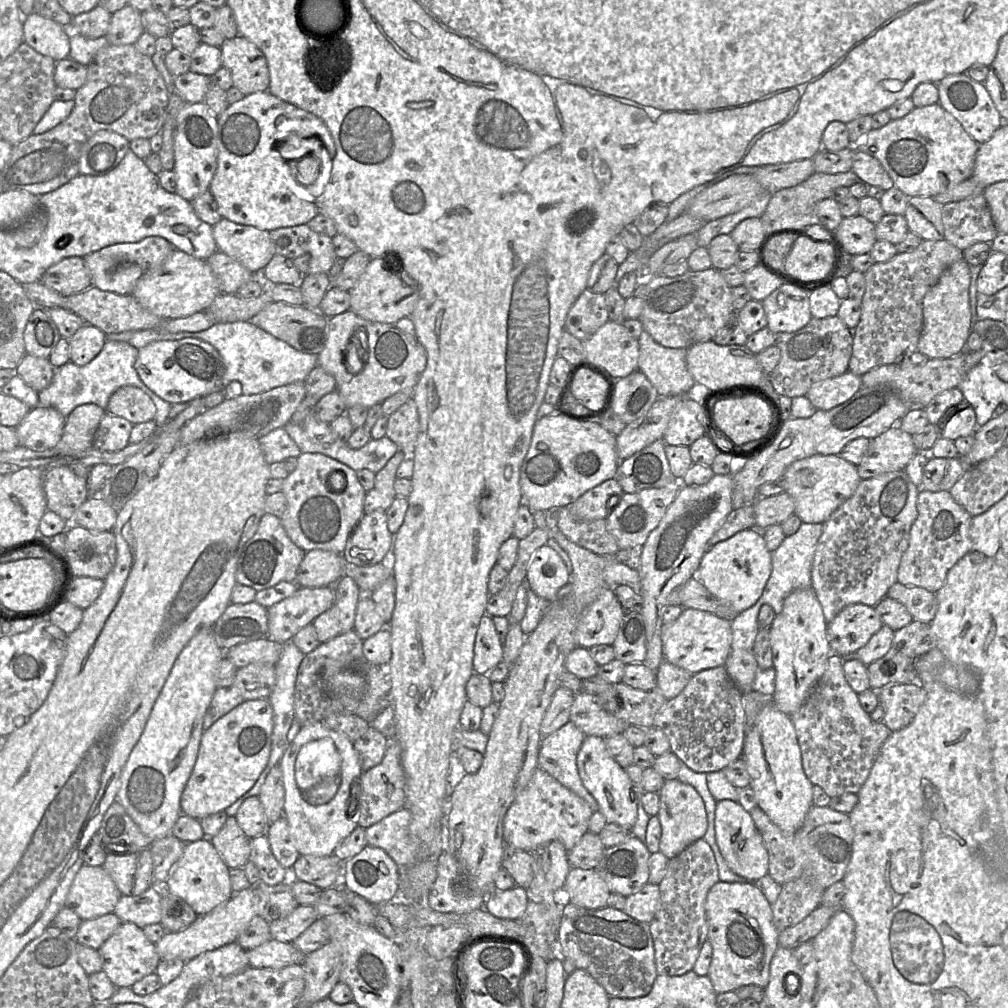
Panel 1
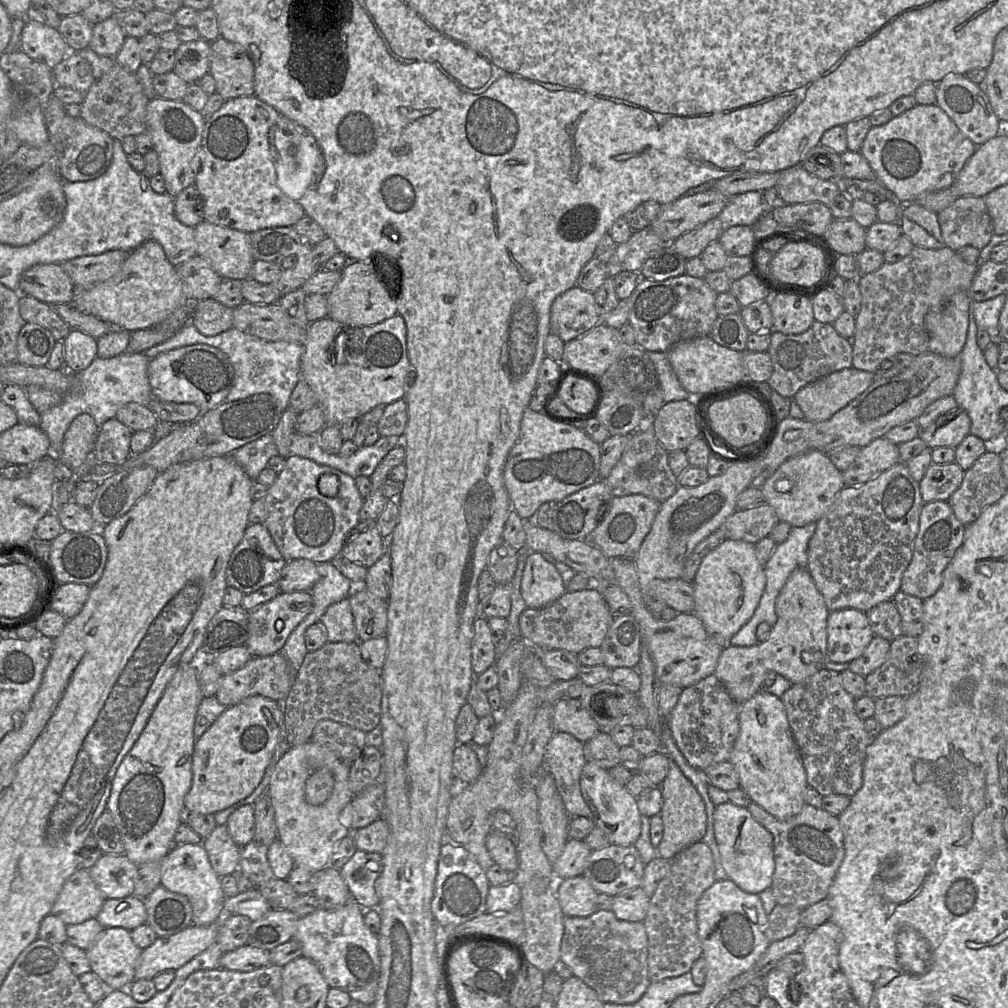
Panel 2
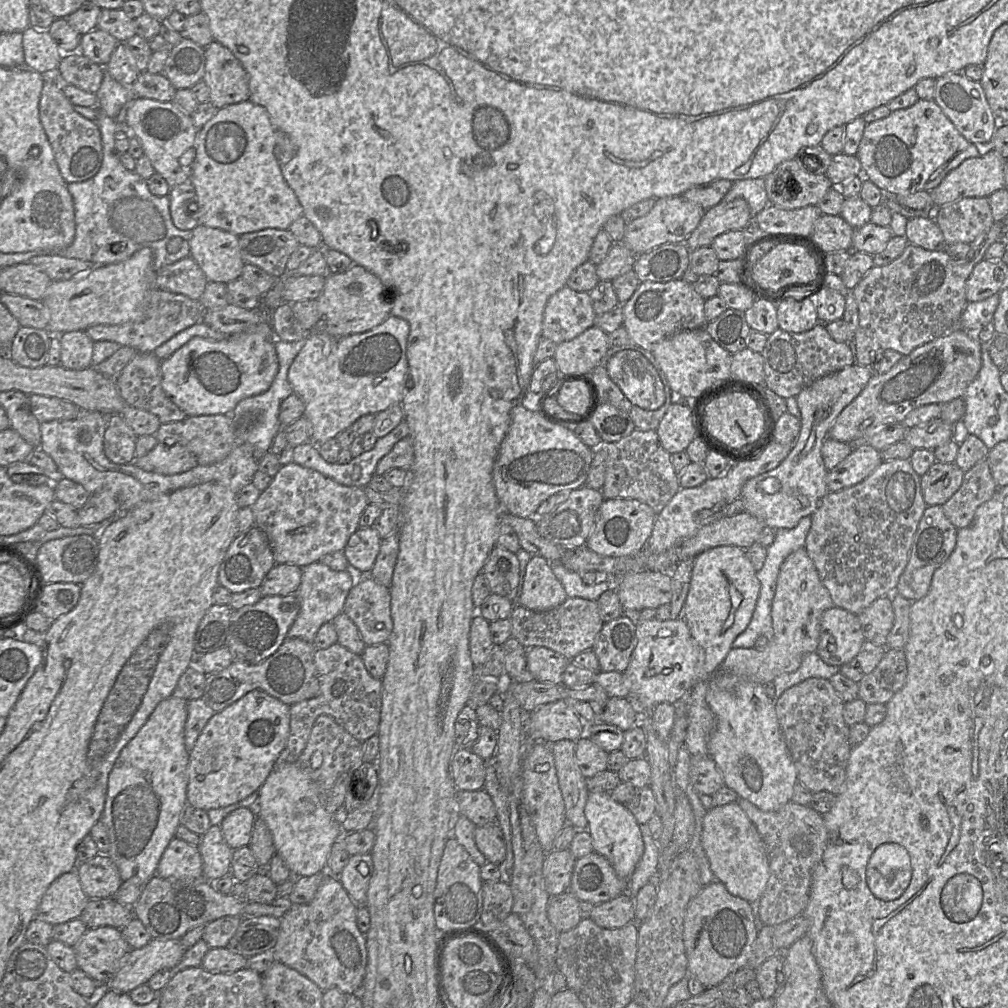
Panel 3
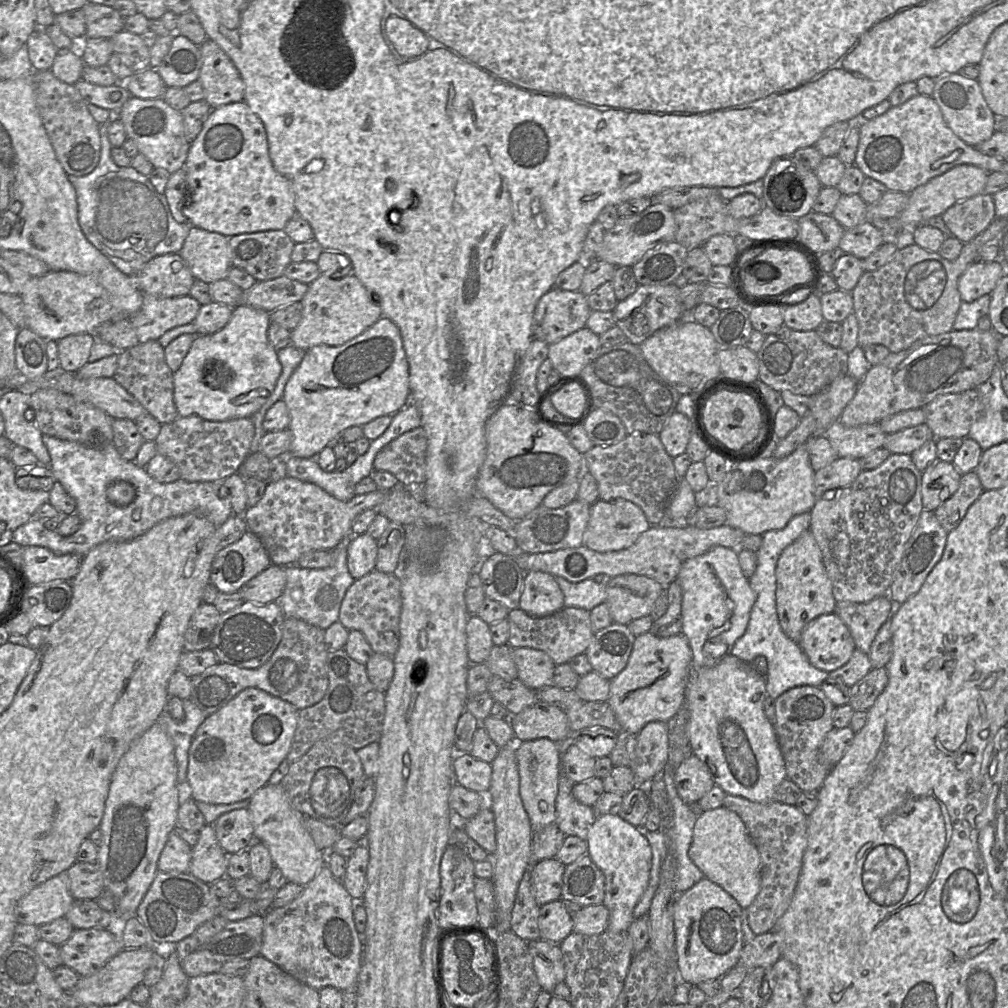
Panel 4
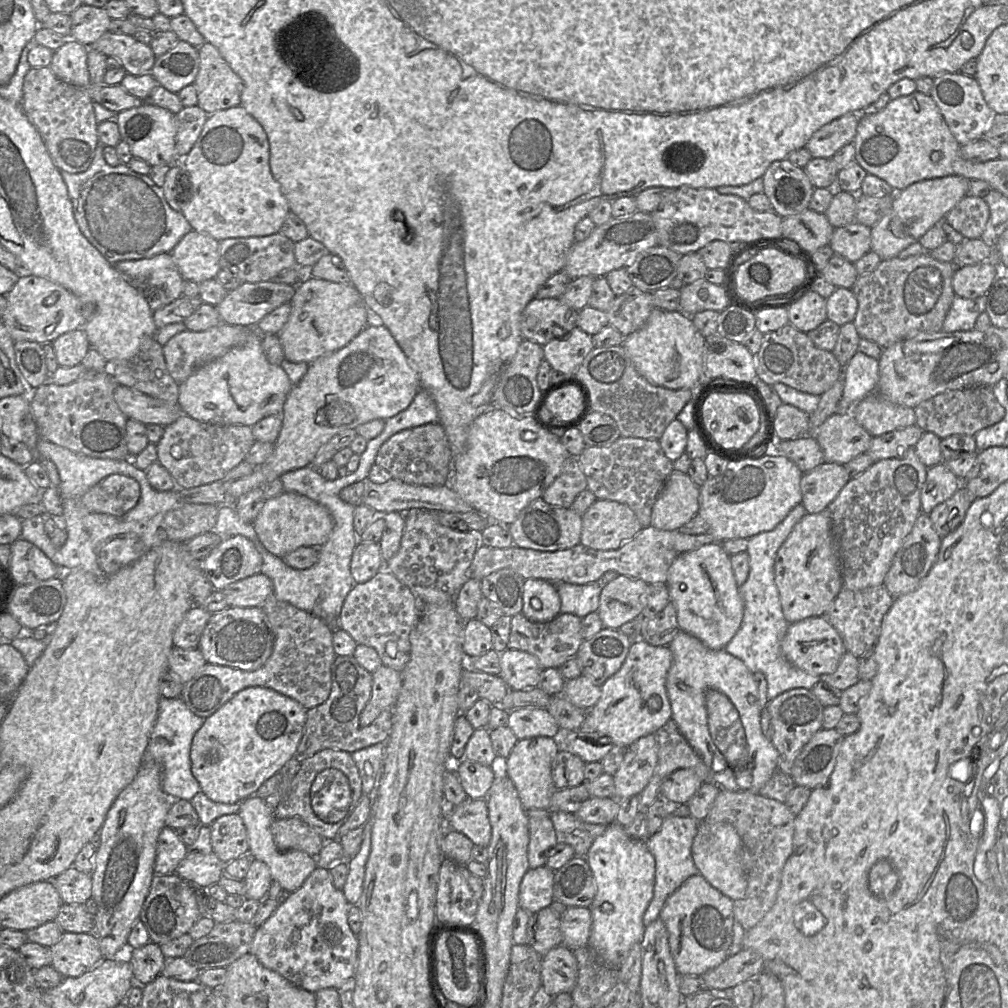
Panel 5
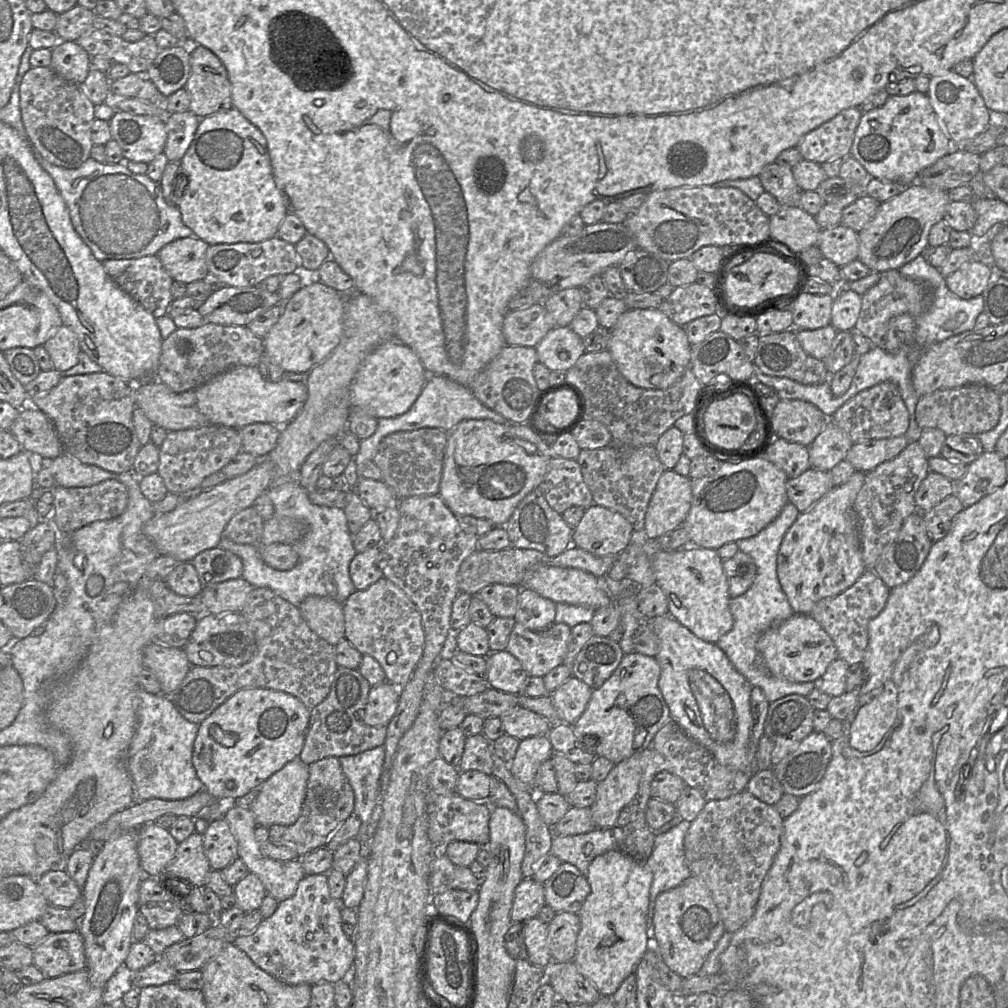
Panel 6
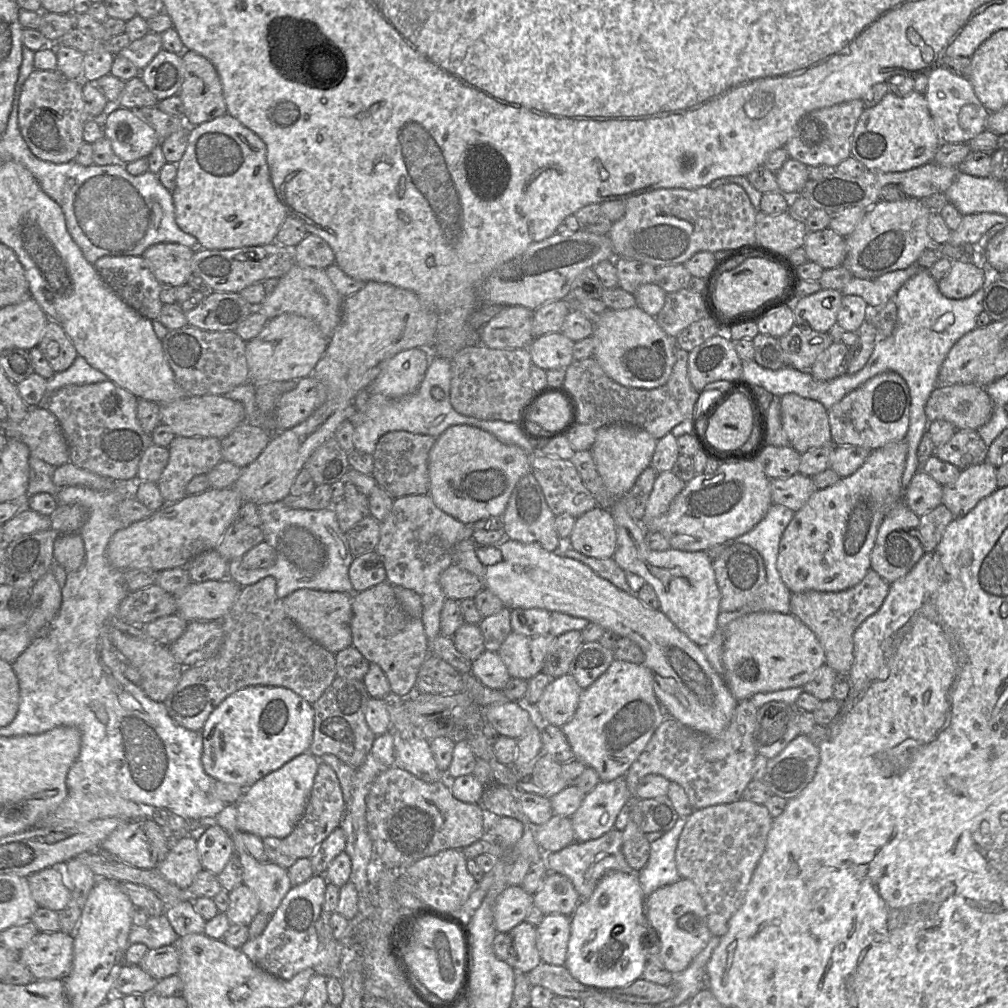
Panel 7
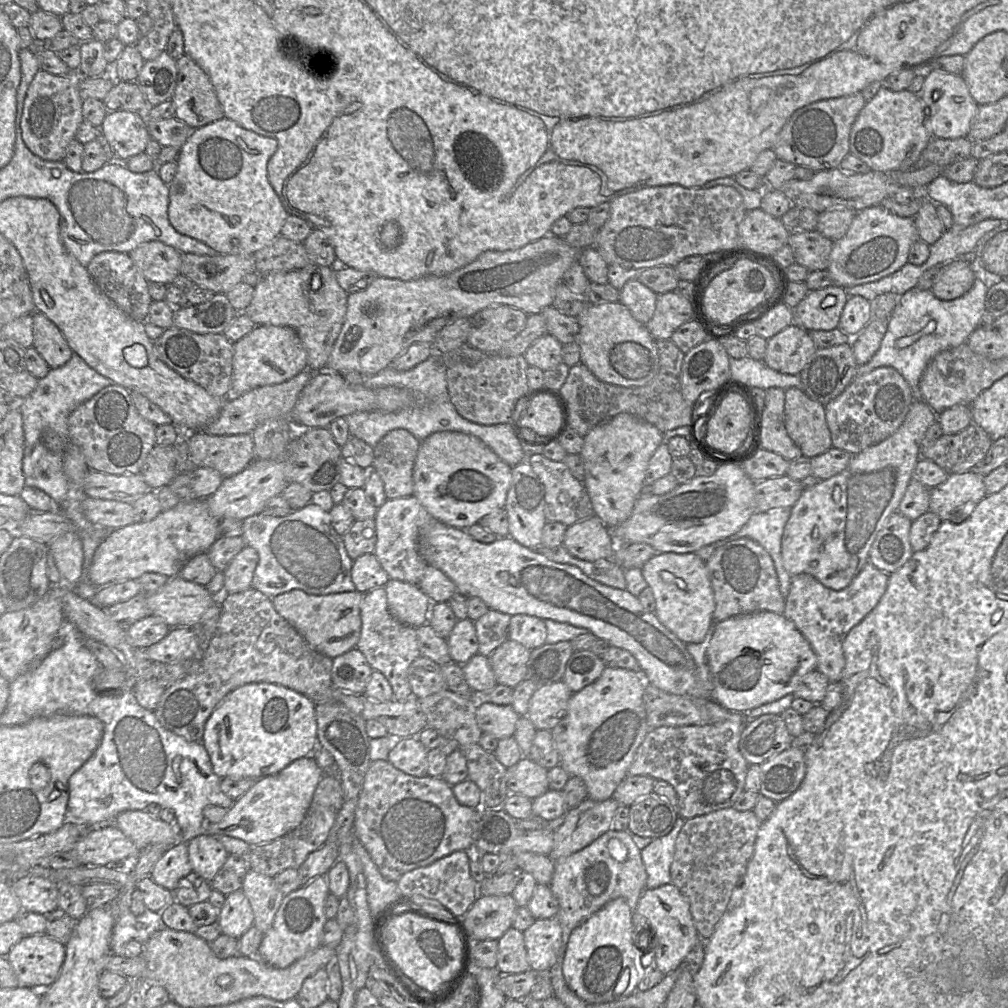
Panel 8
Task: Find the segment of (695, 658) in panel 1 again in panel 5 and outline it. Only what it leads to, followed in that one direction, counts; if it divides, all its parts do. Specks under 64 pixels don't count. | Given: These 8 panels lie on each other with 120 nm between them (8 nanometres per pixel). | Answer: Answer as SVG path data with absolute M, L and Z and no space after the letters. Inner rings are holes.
M641 638L633 642L621 668L601 686L598 702L587 711L577 731L607 736L613 745L624 748L643 736L654 734L672 717L666 689L672 658L668 646L653 646Z

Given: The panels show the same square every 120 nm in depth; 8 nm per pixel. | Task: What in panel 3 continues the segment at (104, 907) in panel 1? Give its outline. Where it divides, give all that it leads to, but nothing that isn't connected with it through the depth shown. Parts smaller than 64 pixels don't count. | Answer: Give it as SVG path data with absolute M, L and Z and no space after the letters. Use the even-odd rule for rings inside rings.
M75 870L64 873L50 884L42 896L35 919L53 926L66 923L79 918L88 901Z

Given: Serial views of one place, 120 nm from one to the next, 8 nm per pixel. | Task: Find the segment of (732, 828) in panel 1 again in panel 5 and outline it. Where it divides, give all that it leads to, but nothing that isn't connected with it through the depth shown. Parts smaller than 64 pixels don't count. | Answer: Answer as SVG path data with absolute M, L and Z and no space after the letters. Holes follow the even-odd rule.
M699 822L691 852L698 874L711 886L732 901L740 900L745 896L747 877L743 865L744 847L740 836L731 824Z

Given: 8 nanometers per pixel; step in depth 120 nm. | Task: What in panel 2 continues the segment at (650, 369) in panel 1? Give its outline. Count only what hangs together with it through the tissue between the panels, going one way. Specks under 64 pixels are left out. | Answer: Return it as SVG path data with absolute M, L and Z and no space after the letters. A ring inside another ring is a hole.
M647 352L656 369L665 403L686 400L689 392L680 384L668 358L668 352Z

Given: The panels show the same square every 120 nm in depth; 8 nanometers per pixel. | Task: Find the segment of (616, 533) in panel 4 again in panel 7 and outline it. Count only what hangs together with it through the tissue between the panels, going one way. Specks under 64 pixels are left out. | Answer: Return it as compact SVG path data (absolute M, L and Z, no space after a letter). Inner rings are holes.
M600 506L576 518L572 532L564 543L592 558L612 558L616 550L616 529L609 510Z

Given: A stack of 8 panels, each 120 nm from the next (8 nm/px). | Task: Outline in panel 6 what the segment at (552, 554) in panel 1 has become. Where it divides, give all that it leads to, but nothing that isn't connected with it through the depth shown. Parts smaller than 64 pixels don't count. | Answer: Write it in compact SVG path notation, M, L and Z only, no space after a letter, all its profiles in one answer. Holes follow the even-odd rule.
M521 588L514 619L529 630L539 631L555 623L556 603L535 591Z

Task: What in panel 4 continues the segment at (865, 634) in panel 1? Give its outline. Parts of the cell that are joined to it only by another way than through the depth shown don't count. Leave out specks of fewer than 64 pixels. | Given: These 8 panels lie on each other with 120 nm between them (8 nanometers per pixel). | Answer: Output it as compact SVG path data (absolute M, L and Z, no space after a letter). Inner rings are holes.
M834 612L810 621L798 645L811 665L828 673L845 665L856 649L848 627Z

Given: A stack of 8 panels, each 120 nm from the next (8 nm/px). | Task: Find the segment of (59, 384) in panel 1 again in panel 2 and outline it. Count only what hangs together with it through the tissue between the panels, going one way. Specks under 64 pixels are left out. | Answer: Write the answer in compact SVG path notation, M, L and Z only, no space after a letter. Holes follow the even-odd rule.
M124 352L113 358L96 357L84 370L73 373L72 386L63 396L62 402L40 414L40 429L48 436L51 452L59 456L64 435L71 422L80 414L93 417L100 427L114 418L124 405L135 402L148 406L154 397L147 376L150 359L144 353Z

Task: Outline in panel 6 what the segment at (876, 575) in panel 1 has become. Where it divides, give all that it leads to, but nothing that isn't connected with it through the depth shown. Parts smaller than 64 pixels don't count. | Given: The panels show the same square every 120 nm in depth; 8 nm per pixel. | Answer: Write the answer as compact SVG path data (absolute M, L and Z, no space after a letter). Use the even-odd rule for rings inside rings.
M910 442L895 458L865 473L864 484L854 501L862 559L873 570L884 547L895 539L904 520L917 511L915 494L929 473L928 457L918 442Z

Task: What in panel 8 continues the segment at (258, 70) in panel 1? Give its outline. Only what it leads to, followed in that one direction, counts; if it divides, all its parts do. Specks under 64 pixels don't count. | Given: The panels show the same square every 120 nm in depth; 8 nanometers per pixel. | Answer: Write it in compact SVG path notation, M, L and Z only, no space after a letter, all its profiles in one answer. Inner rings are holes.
M187 55L176 59L177 84L172 102L175 118L196 129L225 117L214 86L204 70Z

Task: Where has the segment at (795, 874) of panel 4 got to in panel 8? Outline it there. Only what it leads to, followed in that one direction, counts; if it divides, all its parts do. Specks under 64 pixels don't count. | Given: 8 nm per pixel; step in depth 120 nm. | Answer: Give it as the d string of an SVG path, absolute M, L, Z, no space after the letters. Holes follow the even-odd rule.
M729 807L686 819L678 834L670 867L670 883L675 885L688 900L695 928L703 941L712 936L716 924L728 909L734 889L743 882L761 823L752 810L738 811Z

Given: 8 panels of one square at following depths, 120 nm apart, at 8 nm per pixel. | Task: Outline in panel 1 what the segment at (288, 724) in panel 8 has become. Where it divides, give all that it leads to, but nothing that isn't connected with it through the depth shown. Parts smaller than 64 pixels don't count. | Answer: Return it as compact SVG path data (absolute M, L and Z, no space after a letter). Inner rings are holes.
M266 698L246 700L203 731L198 755L181 794L184 815L200 820L224 811L248 792L267 765L273 730L272 707Z

